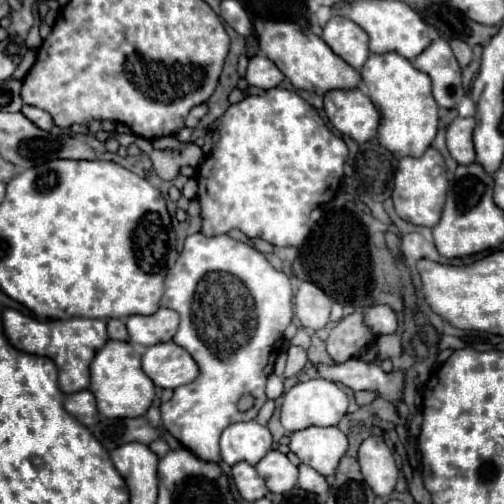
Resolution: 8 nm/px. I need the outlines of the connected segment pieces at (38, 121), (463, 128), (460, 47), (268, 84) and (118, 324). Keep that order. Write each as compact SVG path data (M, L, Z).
M24 106L24 108L22 108L22 114L24 114L28 120L32 120L38 128L42 128L42 130L50 130L50 128L54 126L52 116L50 116L48 112L40 110L40 108L34 108L34 106Z
M454 118L452 124L448 126L446 142L448 142L448 152L458 164L472 164L474 162L474 144L472 144L472 132L476 128L474 118Z
M450 40L450 46L452 46L452 50L456 54L456 60L460 62L460 66L466 68L472 62L472 50L470 50L470 46L466 42L460 42L460 40Z
M264 56L250 58L248 70L246 70L246 82L250 86L260 88L260 90L270 90L270 88L276 88L282 82L282 78L284 74L268 58Z
M108 320L106 328L108 328L108 336L112 340L128 340L128 332L126 332L126 326L124 326L124 320Z

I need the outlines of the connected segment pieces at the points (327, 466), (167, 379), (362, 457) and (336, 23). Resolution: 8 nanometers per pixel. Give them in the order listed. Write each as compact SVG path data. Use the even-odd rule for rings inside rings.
M308 426L292 432L288 446L302 464L312 466L322 476L330 476L336 472L336 466L348 448L348 440L336 426Z
M174 342L154 344L142 356L142 370L158 388L178 388L198 376L192 356Z
M370 436L360 444L358 464L364 480L376 496L386 498L394 492L398 482L398 466L382 438Z
M332 16L322 30L322 40L332 48L332 52L352 68L360 70L366 58L370 56L368 50L368 34L356 26L352 20L342 16ZM356 30L358 30L358 44L356 44Z

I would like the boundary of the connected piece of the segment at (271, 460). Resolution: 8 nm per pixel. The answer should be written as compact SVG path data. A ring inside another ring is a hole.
M270 450L258 464L256 472L264 478L266 486L274 494L286 494L296 486L298 468L278 450Z

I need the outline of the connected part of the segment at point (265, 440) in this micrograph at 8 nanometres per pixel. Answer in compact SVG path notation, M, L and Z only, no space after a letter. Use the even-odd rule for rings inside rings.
M250 420L250 422L236 422L232 426L228 426L220 438L220 452L222 452L222 460L226 464L236 464L236 462L248 462L248 464L256 464L268 450L272 448L272 436L268 432L266 426Z

